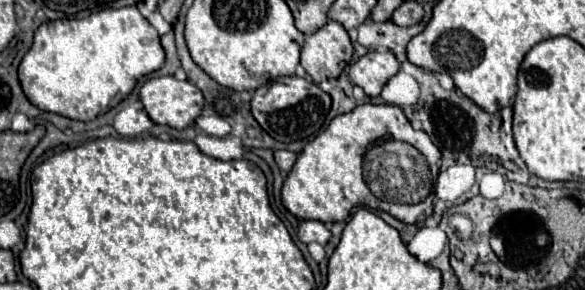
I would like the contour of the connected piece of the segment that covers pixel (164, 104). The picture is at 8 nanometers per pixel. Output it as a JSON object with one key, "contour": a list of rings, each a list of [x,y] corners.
{"contour":[[[174,76],[144,82],[140,88],[140,102],[152,122],[176,130],[192,126],[204,108],[202,92],[190,80],[182,82]]]}

